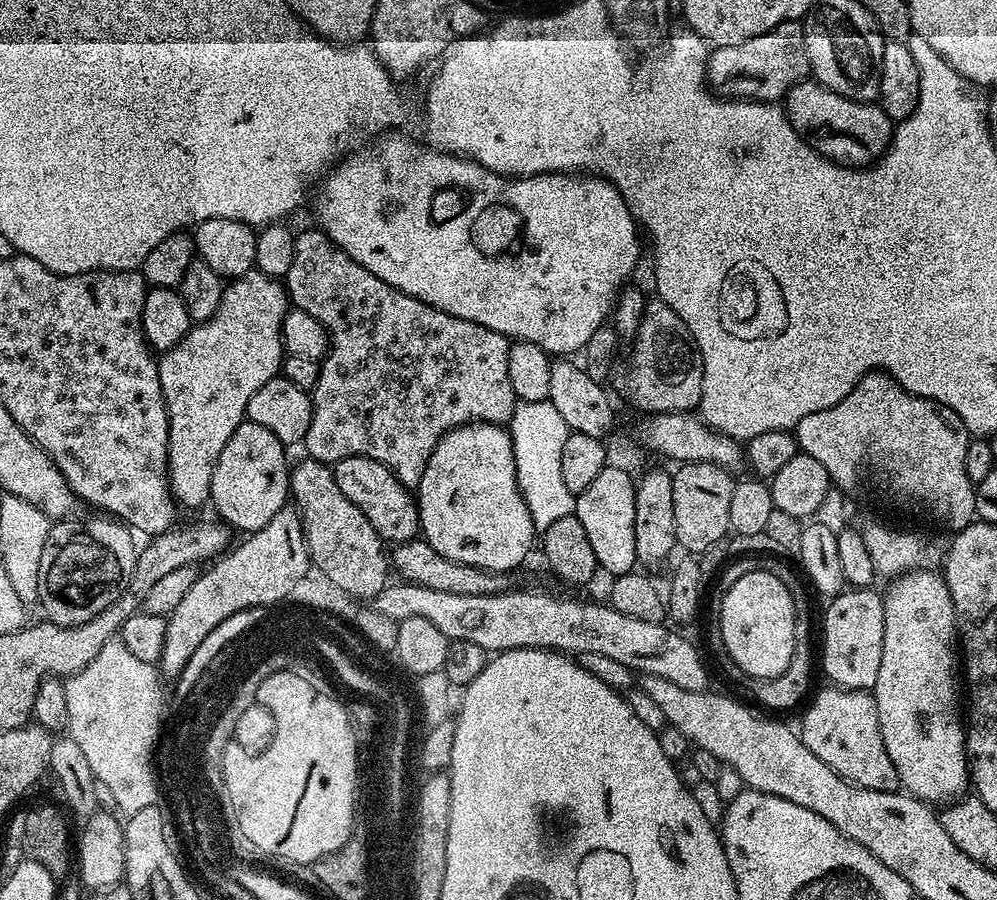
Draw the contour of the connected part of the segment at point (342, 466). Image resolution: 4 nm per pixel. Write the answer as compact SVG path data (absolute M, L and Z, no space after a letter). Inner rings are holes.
M350 456L336 461L331 471L342 494L370 520L384 542L395 546L421 535L420 509L413 493L382 462L369 456Z

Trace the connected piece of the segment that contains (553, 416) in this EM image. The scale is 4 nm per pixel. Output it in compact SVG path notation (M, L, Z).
M549 400L517 403L510 421L512 428L512 444L510 451L516 463L516 485L519 486L528 512L532 515L533 525L543 530L550 522L558 522L558 518L573 515L576 510L576 496L565 492L562 482L562 446L566 429L562 422L562 414L554 410Z

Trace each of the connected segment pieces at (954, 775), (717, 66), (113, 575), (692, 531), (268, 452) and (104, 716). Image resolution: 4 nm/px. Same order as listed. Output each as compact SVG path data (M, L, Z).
M937 582L937 584L896 584L889 590L888 596L886 592L883 602L884 638L882 640L882 663L878 666L878 682L874 689L878 722L882 730L882 742L886 746L886 754L890 754L890 762L894 762L894 770L898 770L900 788L907 792L908 795L916 797L917 800L925 801L929 805L937 806L936 804L940 803L940 805L943 805L945 802L955 801L965 791L963 788L967 789L970 784L966 720L962 715L962 672L958 667L958 617L956 607L952 601L952 595L948 593L948 585L943 582Z
M787 20L758 38L738 42L738 46L713 47L710 52L710 84L725 98L780 102L800 80L810 76L806 58L806 38L801 21Z
M92 514L89 520L68 520L69 518L60 518L51 525L49 536L46 538L45 548L42 550L42 558L40 562L40 569L38 570L38 590L40 591L40 599L38 601L39 607L44 607L44 612L49 621L58 626L78 626L82 622L90 622L90 618L94 618L98 614L102 614L102 610L106 610L117 598L123 596L130 578L134 574L134 566L136 565L136 557L138 555L138 544L132 541L133 533L130 531L127 523L121 522L116 518L105 518L100 514Z
M707 460L684 462L679 465L677 472L671 473L673 482L673 508L674 508L674 534L676 543L680 548L684 547L688 552L701 554L710 550L719 540L729 535L730 529L730 498L734 495L734 477L726 469L720 468L719 463Z
M241 422L237 426L234 434L226 442L212 475L210 504L211 507L216 507L217 514L215 513L215 515L225 525L231 526L233 529L235 529L234 527L241 528L244 534L251 534L257 532L262 526L266 526L266 522L270 522L270 518L274 518L274 514L278 514L281 508L285 507L290 496L290 461L288 462L284 457L284 452L286 452L286 445L274 434L270 434L270 430L266 430L266 426L258 426L251 422Z
M119 638L106 642L106 646L102 646L102 650L98 654L98 658L94 658L94 662L90 662L81 672L75 672L73 676L67 677L63 681L64 689L66 690L66 714L68 715L67 735L74 742L78 742L82 754L86 754L86 762L90 762L90 770L102 785L103 791L105 788L112 795L113 802L124 811L124 814L146 810L157 803L156 786L158 790L158 772L154 767L154 753L157 751L158 741L162 736L162 724L160 728L160 683L162 682L158 677L157 669L153 665L134 658L134 654L130 654L130 650L126 650L126 646Z

